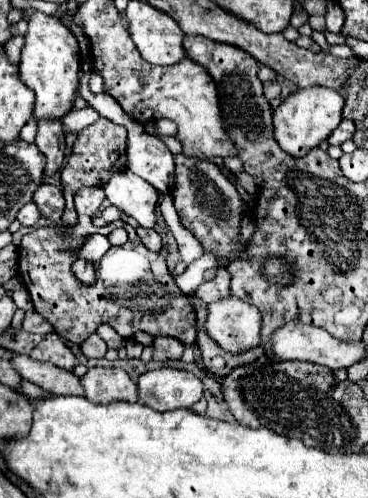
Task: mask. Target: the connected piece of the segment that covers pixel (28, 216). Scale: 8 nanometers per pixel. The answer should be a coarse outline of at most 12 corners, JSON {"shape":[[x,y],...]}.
{"shape":[[30,201],[16,217],[22,225],[34,227],[40,219],[36,203]]}

